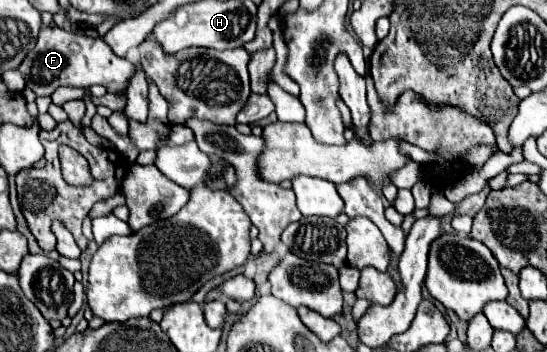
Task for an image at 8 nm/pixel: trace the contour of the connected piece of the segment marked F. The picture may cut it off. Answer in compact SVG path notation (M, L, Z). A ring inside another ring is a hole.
M48 26L40 30L38 42L32 52L26 54L20 64L20 72L26 76L26 86L36 92L36 96L50 96L58 86L78 86L90 88L92 84L102 84L108 92L122 96L128 88L136 66L126 58L120 58L102 38L84 36L78 32L68 32L58 26Z

